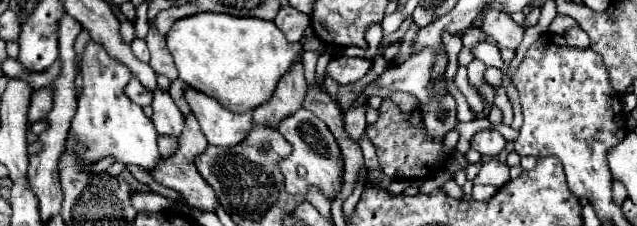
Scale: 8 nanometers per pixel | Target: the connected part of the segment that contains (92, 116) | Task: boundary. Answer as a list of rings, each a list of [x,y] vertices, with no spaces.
[[[89,40],[81,58],[83,90],[79,96],[77,114],[71,120],[69,134],[75,142],[75,156],[83,164],[97,164],[111,156],[121,164],[137,164],[141,168],[153,168],[159,162],[157,130],[153,122],[143,114],[143,108],[131,102],[125,94],[127,82],[133,78],[131,70],[119,60],[111,58],[99,42]]]

